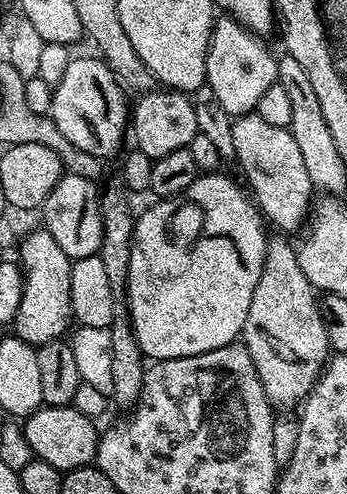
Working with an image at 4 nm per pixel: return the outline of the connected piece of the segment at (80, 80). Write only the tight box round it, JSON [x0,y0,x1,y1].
[51,55,131,158]

